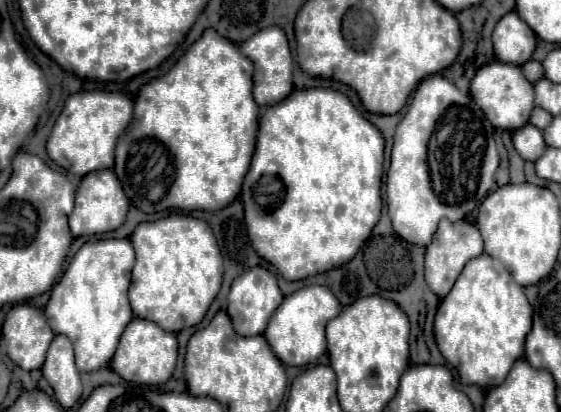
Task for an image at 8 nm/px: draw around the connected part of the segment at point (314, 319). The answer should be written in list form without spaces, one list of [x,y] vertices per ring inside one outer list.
[[[311,284],[305,286],[289,296],[285,296],[283,304],[275,310],[271,316],[265,338],[275,352],[275,356],[289,366],[305,366],[311,362],[317,362],[317,358],[327,350],[325,340],[325,326],[331,318],[335,318],[341,312],[339,300],[333,296],[333,292],[327,286]]]

